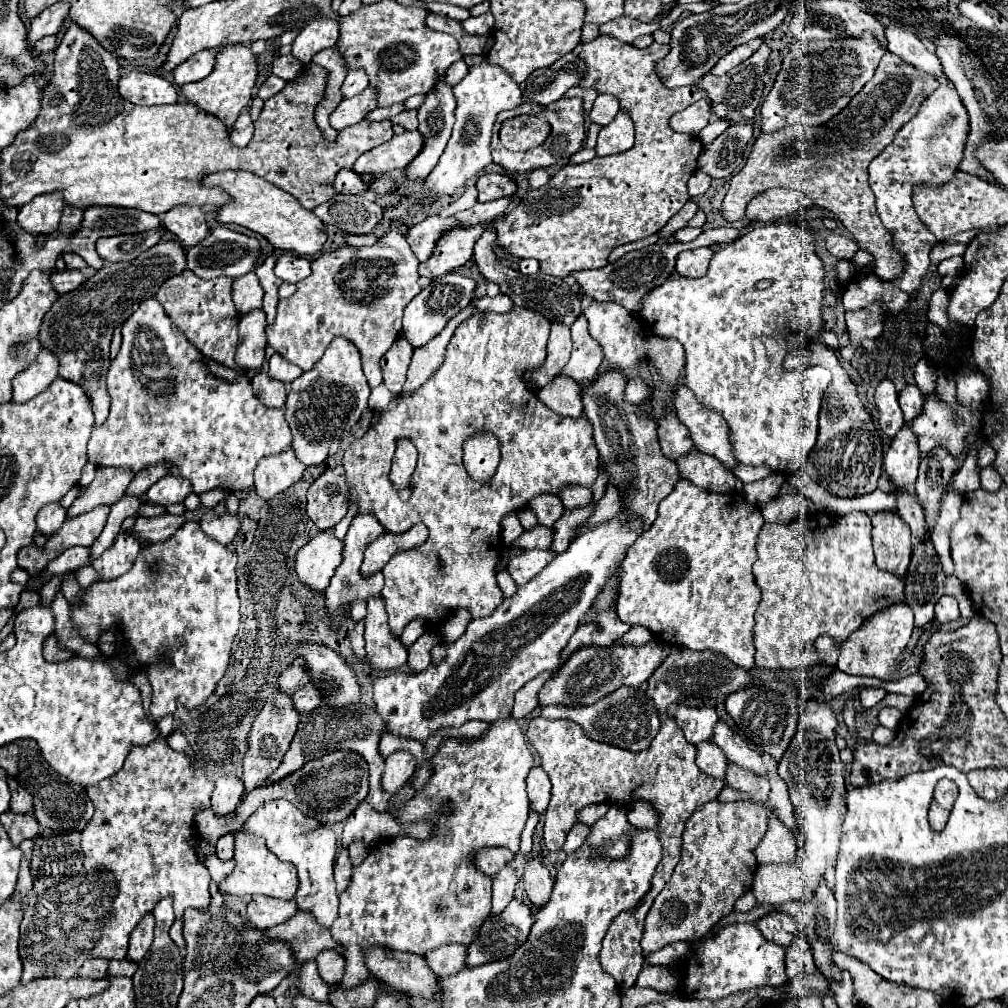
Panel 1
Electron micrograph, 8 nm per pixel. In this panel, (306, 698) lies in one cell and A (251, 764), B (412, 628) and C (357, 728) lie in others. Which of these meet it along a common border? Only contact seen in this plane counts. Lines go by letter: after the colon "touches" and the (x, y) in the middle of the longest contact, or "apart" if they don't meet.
A: touches (293, 705)
B: apart
C: touches (310, 710)

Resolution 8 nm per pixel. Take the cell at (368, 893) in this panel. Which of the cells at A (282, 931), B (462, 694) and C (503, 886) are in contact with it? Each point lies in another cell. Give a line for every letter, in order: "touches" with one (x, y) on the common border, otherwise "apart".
A: touches (335, 940)
B: touches (499, 718)
C: touches (491, 895)

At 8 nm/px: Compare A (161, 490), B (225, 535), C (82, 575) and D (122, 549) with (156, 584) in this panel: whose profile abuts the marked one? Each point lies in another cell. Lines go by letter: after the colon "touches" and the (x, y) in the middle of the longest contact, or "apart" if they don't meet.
A: apart
B: touches (210, 536)
C: touches (90, 583)
D: touches (124, 572)

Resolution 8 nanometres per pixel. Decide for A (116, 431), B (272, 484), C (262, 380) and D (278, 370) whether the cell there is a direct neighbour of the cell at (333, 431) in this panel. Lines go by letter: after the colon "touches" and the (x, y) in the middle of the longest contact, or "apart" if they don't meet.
A: touches (289, 427)
B: touches (297, 457)
C: touches (286, 396)
D: touches (295, 378)

